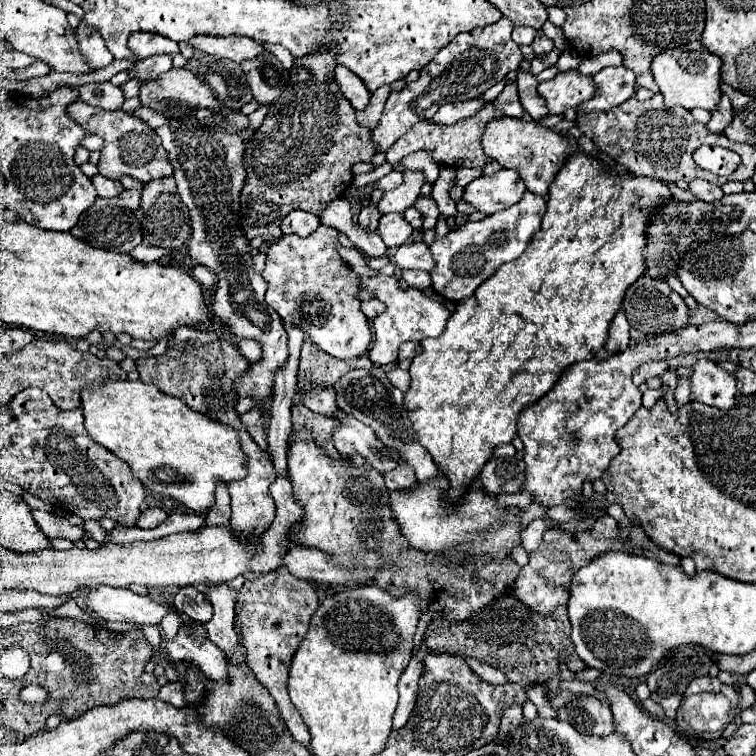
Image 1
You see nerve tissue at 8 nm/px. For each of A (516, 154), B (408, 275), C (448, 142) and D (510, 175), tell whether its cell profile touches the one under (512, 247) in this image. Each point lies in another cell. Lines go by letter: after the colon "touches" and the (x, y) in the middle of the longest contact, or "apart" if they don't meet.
A: touches (536, 192)
B: touches (430, 278)
C: apart
D: touches (508, 206)

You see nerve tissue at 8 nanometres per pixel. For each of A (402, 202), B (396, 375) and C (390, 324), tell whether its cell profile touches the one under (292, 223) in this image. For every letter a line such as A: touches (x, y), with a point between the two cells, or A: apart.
A: apart
B: apart
C: apart

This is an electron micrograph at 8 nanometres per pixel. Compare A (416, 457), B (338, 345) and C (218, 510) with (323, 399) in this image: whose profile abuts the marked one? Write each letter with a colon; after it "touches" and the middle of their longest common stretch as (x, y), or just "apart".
A: touches (336, 399)
B: apart
C: apart

